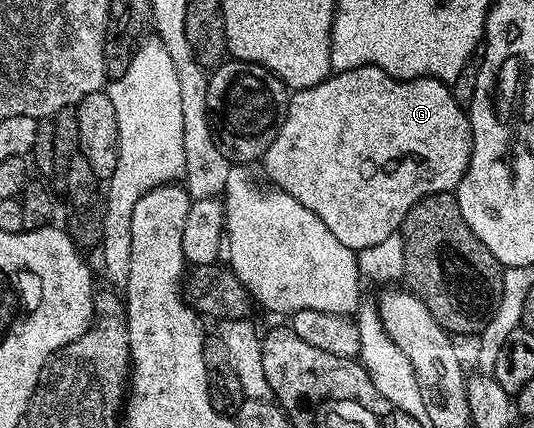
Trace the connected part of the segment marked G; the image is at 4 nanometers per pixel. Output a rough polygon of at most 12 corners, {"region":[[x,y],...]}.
{"region":[[337,71],[261,166],[350,251],[454,192],[471,120],[439,79]]}

